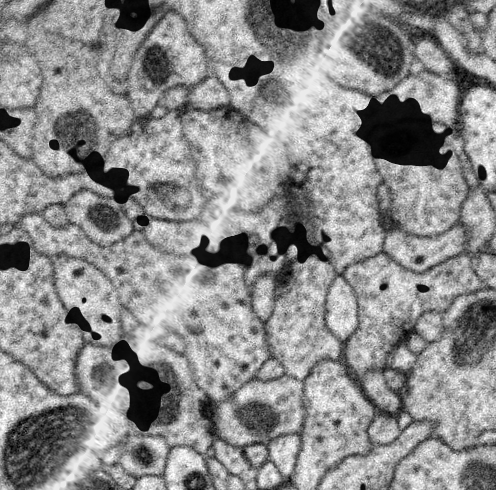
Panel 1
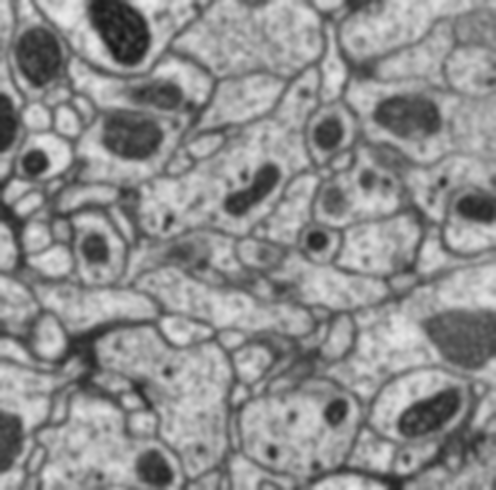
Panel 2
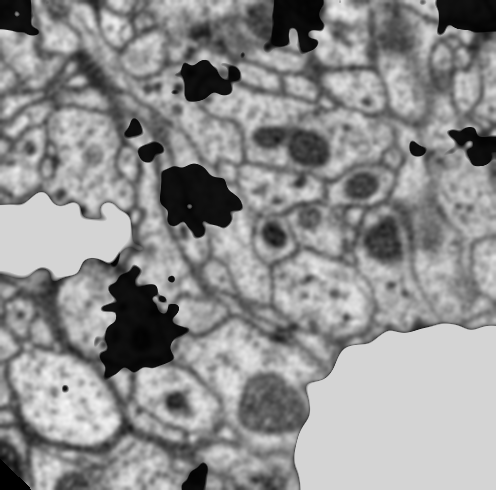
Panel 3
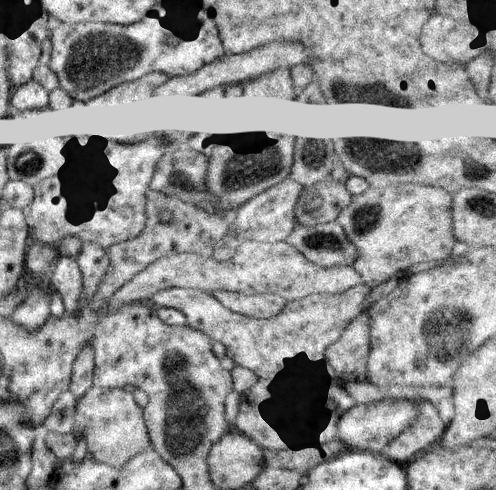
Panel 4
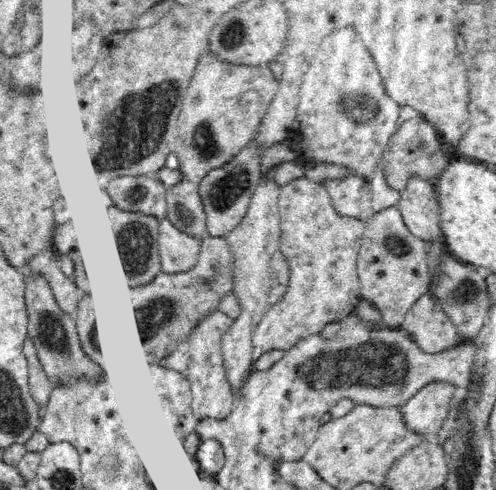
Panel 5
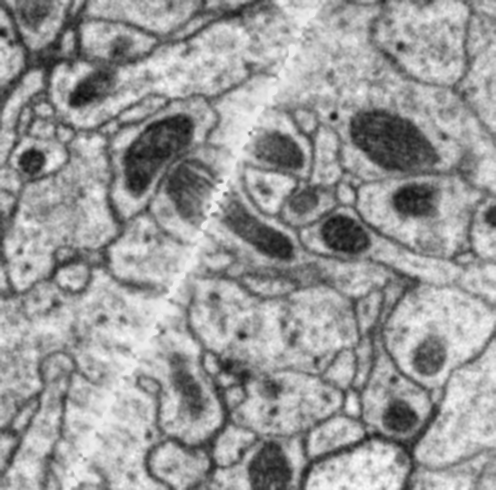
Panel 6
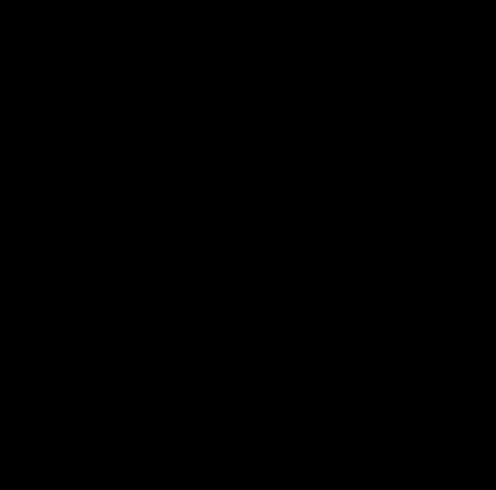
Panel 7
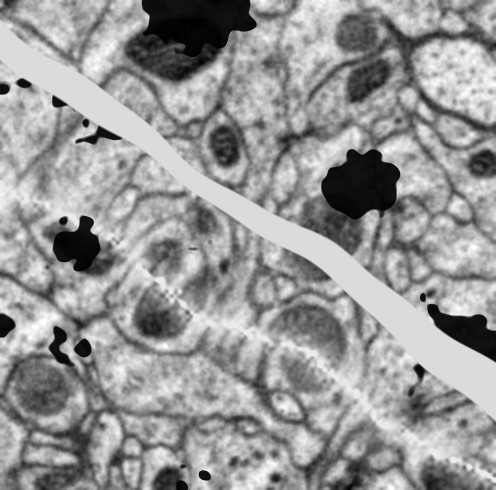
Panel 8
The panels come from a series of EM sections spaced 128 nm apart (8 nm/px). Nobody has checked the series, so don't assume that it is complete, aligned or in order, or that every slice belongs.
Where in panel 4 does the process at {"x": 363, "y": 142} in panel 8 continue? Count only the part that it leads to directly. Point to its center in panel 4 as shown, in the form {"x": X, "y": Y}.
{"x": 293, "y": 344}

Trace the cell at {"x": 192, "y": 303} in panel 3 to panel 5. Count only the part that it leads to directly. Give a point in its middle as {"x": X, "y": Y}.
{"x": 353, "y": 196}

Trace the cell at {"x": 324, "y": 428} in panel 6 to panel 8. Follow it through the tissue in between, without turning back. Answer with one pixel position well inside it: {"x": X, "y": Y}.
{"x": 458, "y": 132}

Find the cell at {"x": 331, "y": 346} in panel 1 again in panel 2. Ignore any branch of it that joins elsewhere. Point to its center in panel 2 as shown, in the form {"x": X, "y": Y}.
{"x": 223, "y": 308}

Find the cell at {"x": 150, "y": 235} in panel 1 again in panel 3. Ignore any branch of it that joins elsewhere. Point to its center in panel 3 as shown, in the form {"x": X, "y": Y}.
{"x": 266, "y": 191}

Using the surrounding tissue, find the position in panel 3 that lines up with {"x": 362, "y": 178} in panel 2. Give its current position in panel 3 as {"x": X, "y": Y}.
{"x": 357, "y": 235}

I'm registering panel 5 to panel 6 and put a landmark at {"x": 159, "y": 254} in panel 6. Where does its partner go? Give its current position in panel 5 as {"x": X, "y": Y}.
{"x": 209, "y": 365}

